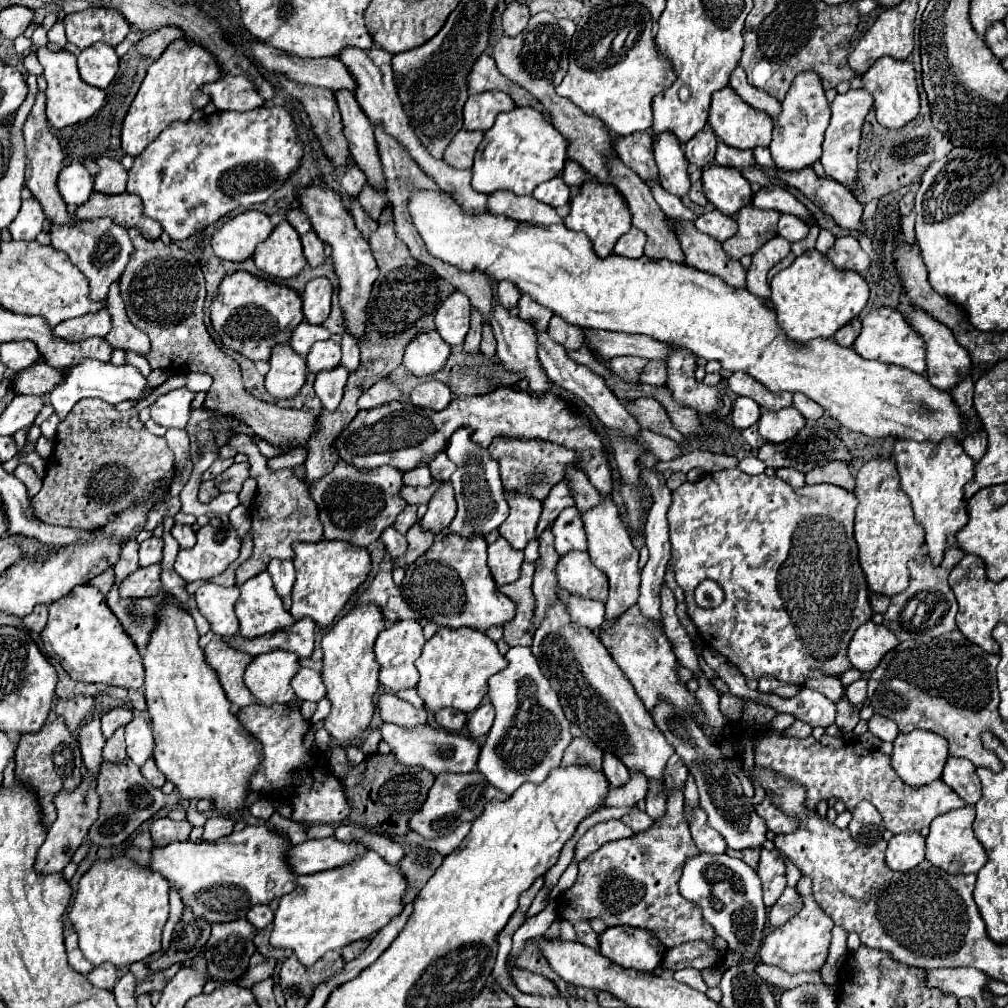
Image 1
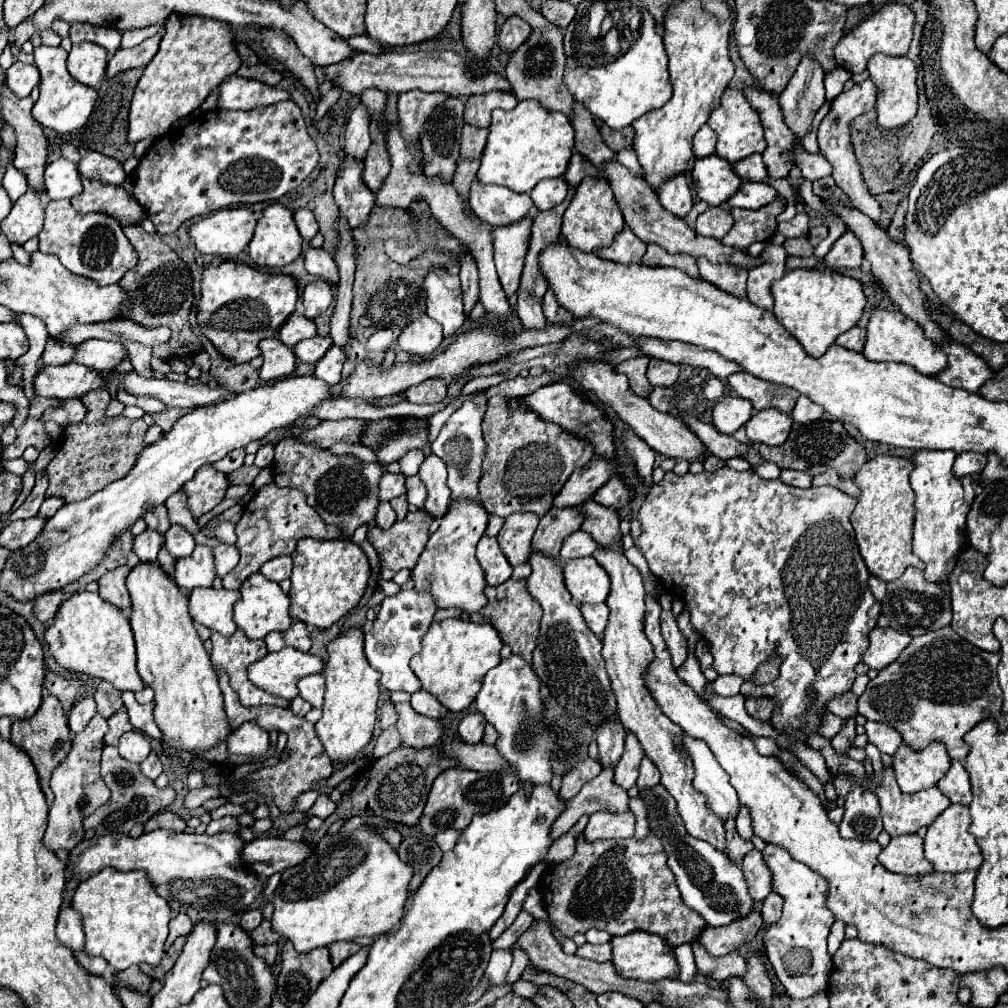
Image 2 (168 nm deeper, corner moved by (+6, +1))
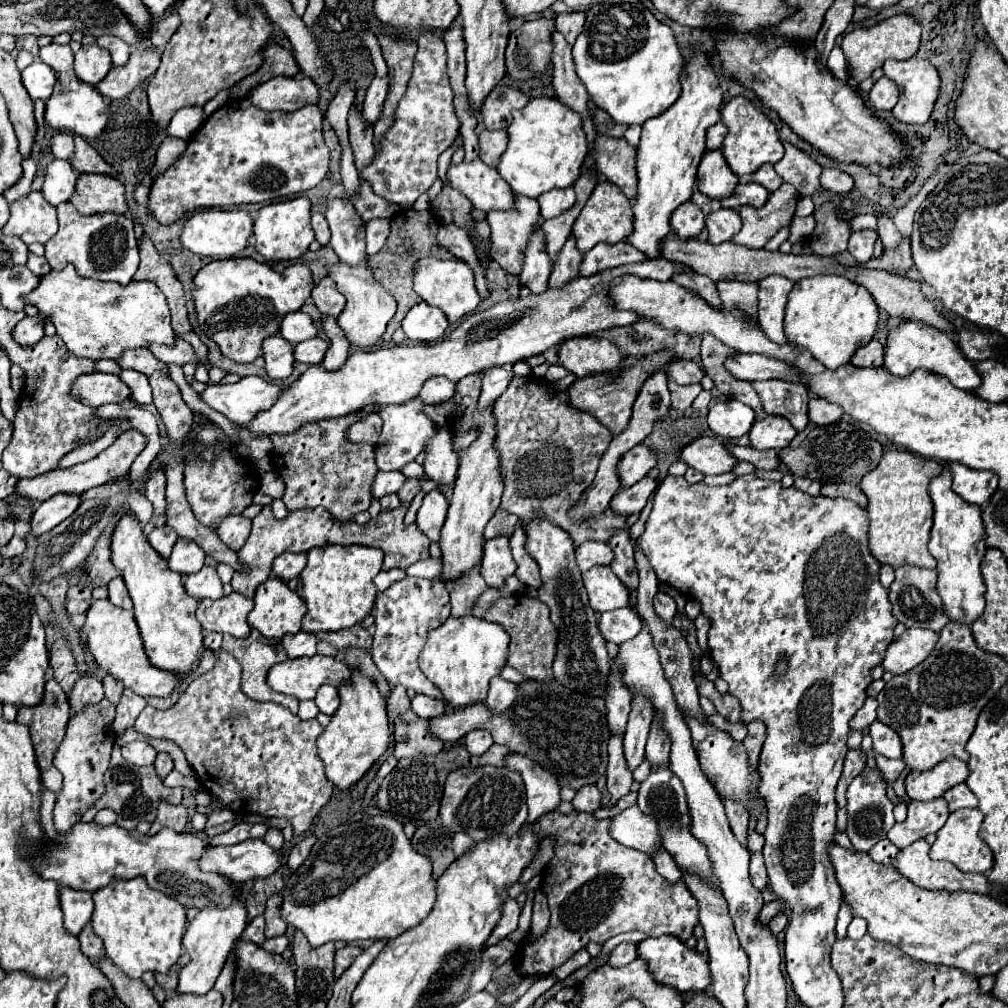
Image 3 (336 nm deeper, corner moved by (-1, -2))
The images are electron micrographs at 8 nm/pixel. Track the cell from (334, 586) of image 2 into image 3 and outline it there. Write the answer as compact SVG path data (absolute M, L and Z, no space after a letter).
M328 544L328 546L318 546L312 548L308 552L308 562L304 566L304 572L298 578L298 596L306 602L306 614L302 618L302 630L304 632L336 632L342 628L350 628L358 622L362 622L370 610L374 608L374 598L376 598L376 586L372 582L372 578L380 572L382 568L382 558L384 552L380 552L378 548L370 548L370 546L336 546L336 544Z

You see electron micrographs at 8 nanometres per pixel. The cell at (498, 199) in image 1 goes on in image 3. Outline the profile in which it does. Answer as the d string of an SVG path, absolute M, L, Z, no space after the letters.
M480 158L448 168L448 178L470 202L482 212L512 210L514 192L500 178L496 168L484 164Z

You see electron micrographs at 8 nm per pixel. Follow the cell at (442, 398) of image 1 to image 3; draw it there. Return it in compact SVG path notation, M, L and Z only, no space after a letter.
M436 376L424 384L420 390L420 398L424 404L442 404L454 396L456 384L452 380L444 380L444 376Z

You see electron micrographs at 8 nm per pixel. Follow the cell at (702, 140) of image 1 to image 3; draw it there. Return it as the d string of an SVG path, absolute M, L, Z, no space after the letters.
M722 122L710 126L708 132L706 132L706 148L708 150L718 150L722 146L722 140L724 140L726 132L728 132L728 128Z

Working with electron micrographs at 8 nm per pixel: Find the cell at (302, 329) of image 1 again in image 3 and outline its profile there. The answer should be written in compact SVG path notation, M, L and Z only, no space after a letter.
M292 312L282 320L282 328L280 334L284 340L288 340L292 346L296 346L298 342L310 340L318 334L318 328L314 326L312 318L304 312Z

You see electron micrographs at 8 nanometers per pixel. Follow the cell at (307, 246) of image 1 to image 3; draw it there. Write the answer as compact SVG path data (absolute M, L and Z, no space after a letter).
M366 260L356 268L352 268L348 264L340 264L340 262L332 264L332 266L328 266L328 276L336 282L338 292L342 292L346 296L346 306L344 306L342 314L338 316L338 324L346 332L346 336L352 344L352 350L362 350L362 348L374 346L380 340L380 336L384 334L386 324L390 322L390 318L396 312L396 300L374 278Z

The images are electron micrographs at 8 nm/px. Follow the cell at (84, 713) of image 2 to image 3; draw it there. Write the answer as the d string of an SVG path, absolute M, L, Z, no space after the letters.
M82 676L70 694L70 706L74 712L84 712L88 704L98 704L102 698L104 698L102 684L96 678Z

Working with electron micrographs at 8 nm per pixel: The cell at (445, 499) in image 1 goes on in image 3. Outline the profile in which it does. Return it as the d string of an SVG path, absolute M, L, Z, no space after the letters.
M438 428L438 434L426 446L424 474L442 486L452 486L456 482L458 472L458 456L452 450L450 432L446 428Z

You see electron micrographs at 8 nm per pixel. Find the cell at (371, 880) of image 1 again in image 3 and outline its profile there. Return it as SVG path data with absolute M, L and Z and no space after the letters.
M384 814L362 818L360 822L342 824L318 838L304 864L292 872L282 890L282 920L300 930L312 948L336 940L354 942L366 938L396 938L402 932L416 928L430 914L436 902L434 886L432 862L412 850L398 820Z

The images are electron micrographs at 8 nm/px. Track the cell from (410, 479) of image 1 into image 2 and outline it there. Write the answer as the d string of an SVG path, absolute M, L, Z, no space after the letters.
M413 475L413 477L407 477L407 501L411 505L415 505L417 509L423 509L423 503L427 499L427 487L421 483L419 475Z

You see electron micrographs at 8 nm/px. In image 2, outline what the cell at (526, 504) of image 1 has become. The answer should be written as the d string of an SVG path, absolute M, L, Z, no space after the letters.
M513 513L505 519L503 529L499 531L499 545L507 557L507 561L517 567L529 559L531 539L537 529L539 519L535 513Z

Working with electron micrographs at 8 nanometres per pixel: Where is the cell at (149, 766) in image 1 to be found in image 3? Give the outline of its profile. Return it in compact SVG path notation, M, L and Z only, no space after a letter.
M158 754L156 762L154 762L154 768L156 768L158 776L164 780L174 770L174 762L172 762L172 758L168 754Z

